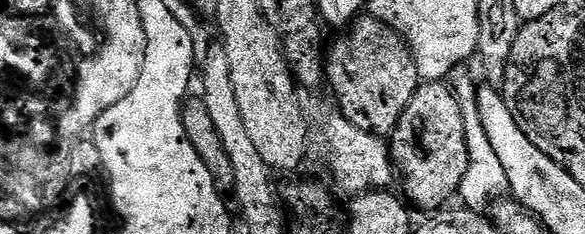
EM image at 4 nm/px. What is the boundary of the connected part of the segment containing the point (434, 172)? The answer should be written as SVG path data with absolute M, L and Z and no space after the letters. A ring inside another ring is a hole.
M444 81L421 82L414 92L411 104L399 116L399 124L394 128L389 142L389 152L393 155L393 164L398 171L405 173L404 197L414 202L421 210L437 212L442 209L460 191L463 176L467 176L469 153L467 152L467 128L463 120L463 112L459 108L459 100Z

